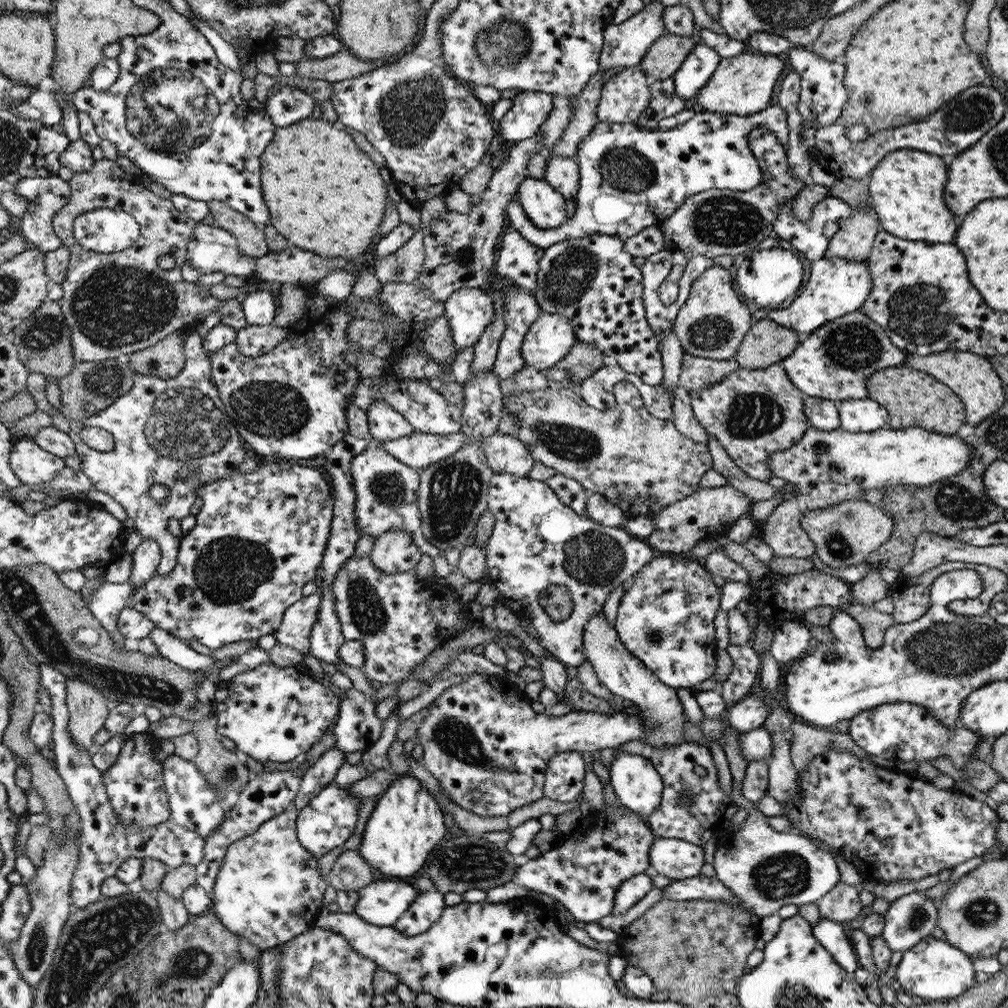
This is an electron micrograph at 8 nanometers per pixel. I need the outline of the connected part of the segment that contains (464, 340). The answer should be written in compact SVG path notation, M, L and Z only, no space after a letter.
M478 288L454 291L444 308L455 342L455 358L461 350L473 348L496 314L490 294Z

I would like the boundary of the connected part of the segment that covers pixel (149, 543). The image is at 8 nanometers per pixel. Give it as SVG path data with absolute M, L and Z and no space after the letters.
M146 537L130 555L134 567L132 567L132 575L128 582L133 584L134 592L136 589L143 587L145 582L157 576L156 569L161 561L160 545L154 539Z

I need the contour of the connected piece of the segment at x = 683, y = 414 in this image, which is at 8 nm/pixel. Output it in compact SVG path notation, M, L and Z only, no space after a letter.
M683 387L673 390L673 416L671 419L681 433L695 441L707 444L709 434L693 413L691 395L690 391Z

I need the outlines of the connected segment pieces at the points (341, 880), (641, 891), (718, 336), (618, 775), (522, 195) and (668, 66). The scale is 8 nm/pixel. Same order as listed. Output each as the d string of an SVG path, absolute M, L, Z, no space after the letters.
M346 850L338 856L328 876L329 884L339 890L359 891L374 881L374 869L356 850Z
M649 868L622 882L616 891L611 914L616 914L616 916L618 914L624 914L631 906L638 904L647 892L655 888L652 885L652 879L650 879L654 875L655 873Z
M716 263L692 283L688 299L673 321L672 330L683 350L692 356L714 360L732 359L754 323L751 309L751 304L738 293L729 270Z
M616 749L609 767L610 785L627 809L650 816L662 804L663 781L645 755L632 755Z
M526 176L518 187L517 199L536 228L558 228L569 219L566 217L565 196L544 179Z
M666 32L648 48L639 68L651 80L666 80L680 68L695 45L694 38L678 37Z

